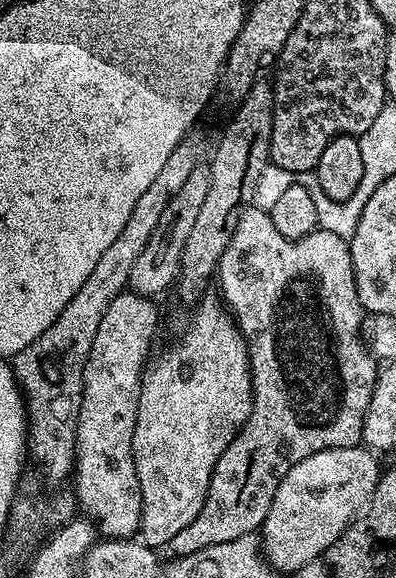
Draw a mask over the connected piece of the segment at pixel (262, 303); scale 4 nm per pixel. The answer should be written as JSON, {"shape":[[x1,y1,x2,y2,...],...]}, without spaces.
{"shape":[[256,205,249,206,247,209,241,210,240,220,234,229,234,237,230,239,230,245,226,245,226,253,222,253,218,268,219,279,220,291,224,294,225,299,223,302,226,304,227,310,234,316,236,326,240,328,248,343,248,360,252,366,252,412,246,421,246,425,236,434,234,441,230,441,228,448,224,450,222,457,218,457,212,480,208,486,208,496,198,513,198,517,194,517,194,521,190,521,190,525,186,525,186,529,182,529,182,533,177,533,174,536,170,551,173,551,171,554,176,557,198,553,210,545,222,545,226,541,234,541,234,537,259,532,266,521,266,515,270,510,271,501,274,499,278,485,286,477,286,473,290,472,292,466,320,450,357,446,364,437,366,411,370,409,370,399,374,397,374,387,378,374,377,360,368,350,365,340,362,338,362,328,366,323,366,318,364,319,366,310,358,297,356,278,352,268,352,248,345,236,343,239,342,236,335,235,332,231,317,229,301,239,287,239,282,237,282,233,278,233,278,229,274,229,272,216,267,210,259,211]]}

